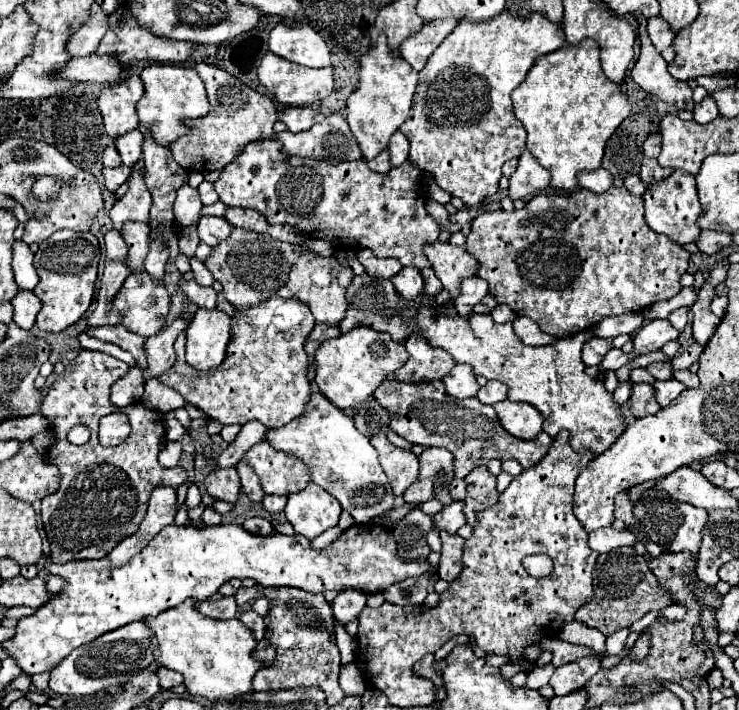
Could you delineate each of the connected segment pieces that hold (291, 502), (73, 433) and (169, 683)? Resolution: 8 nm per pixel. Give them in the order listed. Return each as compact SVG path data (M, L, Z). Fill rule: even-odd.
M315 484L287 496L285 516L295 532L307 538L317 538L321 532L335 526L339 522L339 514L339 502L335 502L327 490L319 490Z
M83 425L74 426L67 434L67 439L75 445L82 445L88 442L89 438L90 432L88 428Z
M159 668L157 676L159 676L159 682L161 682L163 690L169 690L173 686L183 684L183 676L179 672L173 672L173 670L167 670L167 668Z

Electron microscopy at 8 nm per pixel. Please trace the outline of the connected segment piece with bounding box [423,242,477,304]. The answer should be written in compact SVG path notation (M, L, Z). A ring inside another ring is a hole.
M433 242L423 248L427 254L431 268L435 270L435 276L441 280L443 288L451 294L447 304L453 304L455 298L459 296L459 286L463 278L471 278L477 274L477 262L471 254L467 254L465 248L453 246L453 244L443 244L443 242Z

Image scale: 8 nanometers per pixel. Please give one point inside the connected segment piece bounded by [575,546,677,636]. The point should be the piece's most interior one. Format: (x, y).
(624, 589)

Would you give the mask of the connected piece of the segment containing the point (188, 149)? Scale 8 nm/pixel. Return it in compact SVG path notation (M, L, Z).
M203 62L197 64L197 74L207 88L211 112L195 122L195 128L199 128L197 134L187 134L171 144L171 152L177 164L181 164L187 170L199 172L221 170L225 164L233 162L237 152L247 144L255 140L271 140L275 136L273 124L277 120L277 110L265 94L251 90L225 70Z

